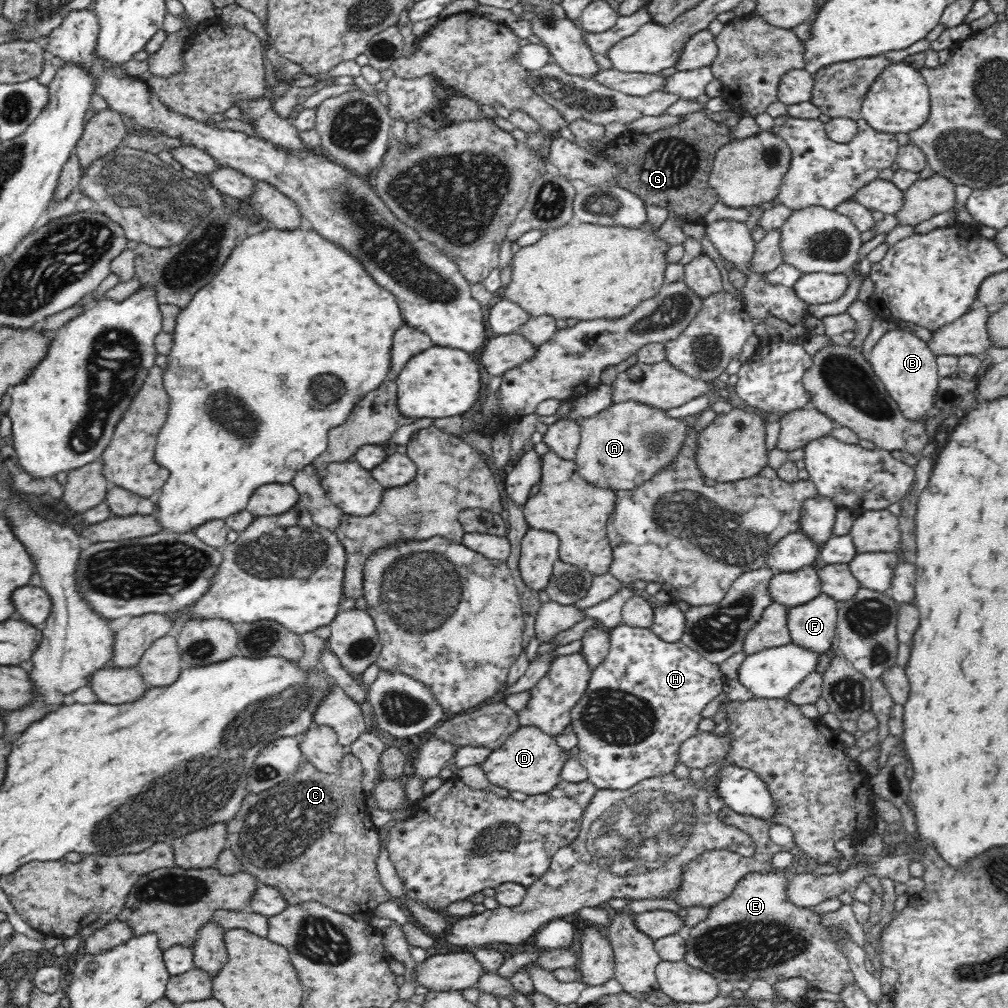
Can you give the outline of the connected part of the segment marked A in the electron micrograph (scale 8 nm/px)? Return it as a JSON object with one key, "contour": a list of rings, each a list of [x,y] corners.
{"contour":[[[634,401],[612,404],[610,408],[584,419],[579,427],[581,440],[573,460],[578,474],[592,484],[600,484],[600,488],[618,491],[638,488],[644,482],[648,482],[656,472],[666,468],[676,458],[686,438],[686,432],[690,431],[684,419],[670,418],[665,410]]]}

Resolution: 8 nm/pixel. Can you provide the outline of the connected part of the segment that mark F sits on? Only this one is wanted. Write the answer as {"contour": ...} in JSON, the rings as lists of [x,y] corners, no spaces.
{"contour":[[[824,593],[805,602],[802,606],[798,606],[798,608],[790,608],[786,618],[790,642],[818,654],[825,652],[831,646],[835,646],[837,617],[838,608],[836,600]]]}

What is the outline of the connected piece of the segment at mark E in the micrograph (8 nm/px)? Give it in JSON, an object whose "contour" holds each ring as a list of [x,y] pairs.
{"contour":[[[773,870],[771,873],[752,873],[746,875],[739,883],[736,883],[734,890],[732,890],[730,896],[724,898],[720,902],[717,902],[712,908],[708,909],[708,916],[701,920],[696,926],[690,928],[685,933],[685,947],[684,961],[690,966],[696,967],[708,974],[716,977],[720,980],[752,980],[756,978],[764,978],[771,981],[776,976],[785,976],[785,978],[794,978],[794,976],[802,976],[808,980],[812,990],[826,990],[828,992],[840,993],[842,986],[848,984],[848,982],[855,982],[854,973],[850,969],[848,959],[844,957],[844,953],[840,951],[838,945],[834,943],[832,939],[832,933],[830,929],[820,925],[820,918],[822,915],[811,912],[806,907],[798,907],[788,899],[788,893],[786,893],[786,882],[790,873]]]}

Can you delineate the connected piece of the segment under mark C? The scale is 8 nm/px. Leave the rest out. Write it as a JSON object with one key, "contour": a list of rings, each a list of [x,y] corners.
{"contour":[[[350,754],[343,755],[343,759],[339,764],[339,770],[332,772],[331,775],[324,774],[318,771],[312,763],[304,761],[300,763],[297,771],[283,783],[277,784],[275,787],[269,788],[264,792],[259,792],[253,795],[246,796],[241,804],[241,809],[233,816],[233,818],[226,822],[227,826],[227,848],[230,849],[238,860],[241,862],[242,871],[254,875],[259,884],[274,887],[282,893],[288,905],[307,903],[308,901],[320,901],[324,906],[332,908],[336,912],[348,913],[354,915],[355,913],[369,913],[372,912],[377,905],[383,902],[392,900],[390,893],[384,888],[381,883],[379,872],[376,864],[376,856],[380,852],[380,845],[378,845],[378,833],[376,826],[373,825],[370,819],[370,813],[367,803],[367,797],[363,791],[362,785],[362,765],[360,761]]]}

